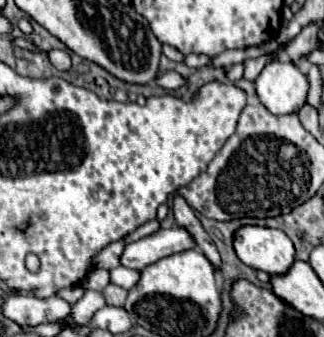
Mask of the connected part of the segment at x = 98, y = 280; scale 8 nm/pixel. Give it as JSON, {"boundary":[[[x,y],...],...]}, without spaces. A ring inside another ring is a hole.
{"boundary":[[[93,268],[87,274],[87,280],[81,284],[81,288],[91,288],[91,290],[103,290],[109,284],[109,272],[103,268]]]}

